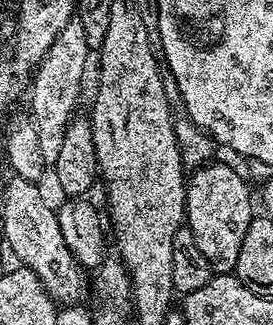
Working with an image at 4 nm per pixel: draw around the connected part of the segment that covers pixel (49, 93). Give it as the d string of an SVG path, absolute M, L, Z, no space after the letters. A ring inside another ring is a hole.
M75 19L70 21L52 39L52 47L48 47L48 55L38 64L28 85L30 91L29 120L36 127L36 135L40 139L40 155L47 163L53 163L56 155L60 155L60 146L64 143L64 131L76 115L74 108L78 105L78 96L82 93L82 76L86 73L86 60L92 57L88 47L88 39L84 35L84 27Z

